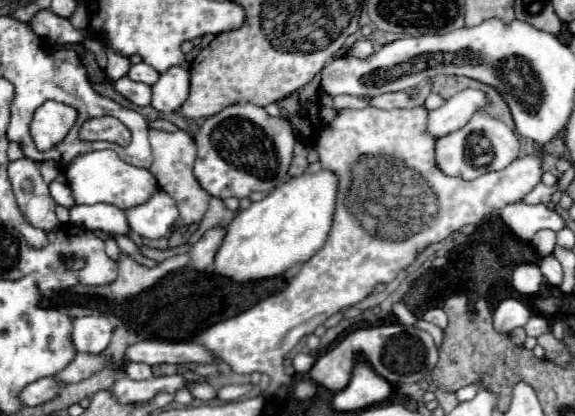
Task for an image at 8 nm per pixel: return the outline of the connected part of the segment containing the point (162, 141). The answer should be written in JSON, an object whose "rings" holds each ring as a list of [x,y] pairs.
{"rings":[[[150,129],[150,145],[152,145],[152,153],[154,153],[154,163],[150,167],[150,173],[156,177],[158,187],[164,189],[166,193],[170,193],[170,197],[174,197],[178,211],[180,211],[180,217],[174,223],[174,229],[192,225],[192,223],[200,223],[212,197],[200,187],[200,183],[192,175],[192,165],[196,159],[194,139],[186,131],[168,133],[168,131],[160,131],[160,129]]]}

